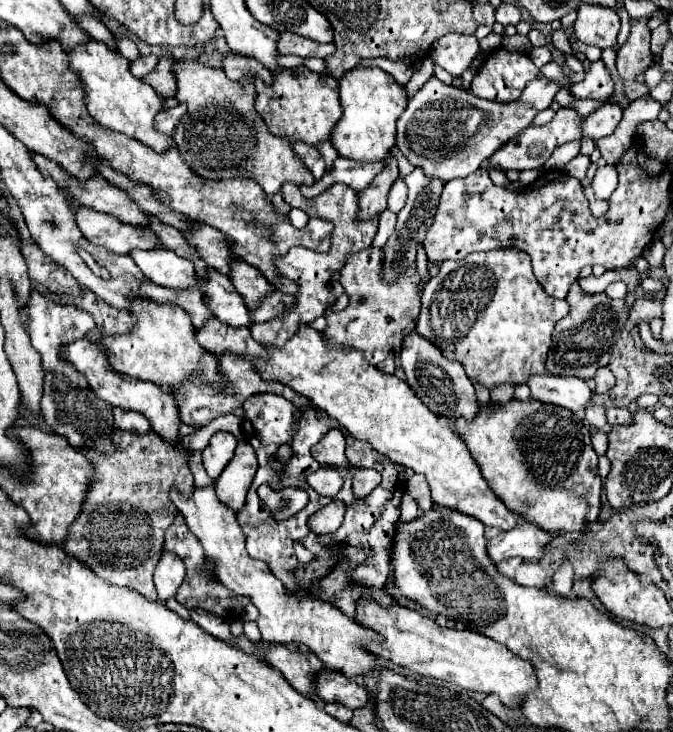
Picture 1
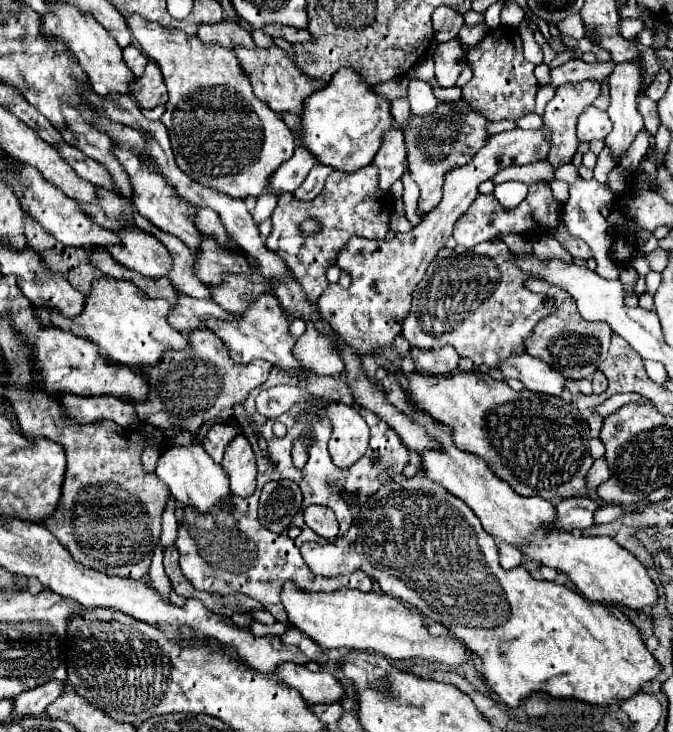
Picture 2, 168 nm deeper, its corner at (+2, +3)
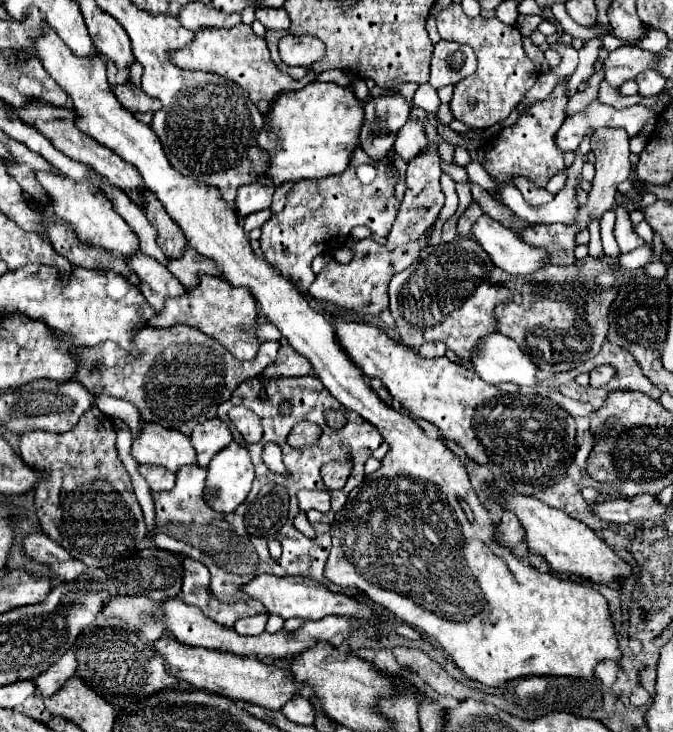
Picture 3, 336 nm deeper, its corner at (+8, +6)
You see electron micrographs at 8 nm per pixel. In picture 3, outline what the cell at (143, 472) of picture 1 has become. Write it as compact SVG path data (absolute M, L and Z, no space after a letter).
M97 407L85 411L77 427L73 427L67 433L59 433L59 435L57 433L23 433L19 455L29 467L43 473L41 481L35 487L35 509L37 509L37 517L39 517L39 525L43 533L51 537L57 545L61 545L65 551L69 551L71 557L79 559L87 567L103 567L143 547L147 539L147 527L145 527L143 511L135 499L131 479L125 471L125 465L121 463L117 455L115 425Z

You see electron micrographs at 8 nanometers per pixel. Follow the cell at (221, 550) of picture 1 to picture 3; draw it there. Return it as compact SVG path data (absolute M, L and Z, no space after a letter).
M141 421L139 425L139 435L131 445L131 455L139 463L161 465L173 473L181 465L195 463L195 449L191 449L191 439L187 435L147 421Z

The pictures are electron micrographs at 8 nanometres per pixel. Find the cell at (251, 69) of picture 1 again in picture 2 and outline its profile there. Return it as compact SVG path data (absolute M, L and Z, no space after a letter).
M223 20L221 24L215 24L215 26L201 26L199 28L199 40L205 44L205 46L223 46L223 48L255 48L255 42L251 38L251 32L245 30L243 26L239 24L233 24L233 22L227 22Z

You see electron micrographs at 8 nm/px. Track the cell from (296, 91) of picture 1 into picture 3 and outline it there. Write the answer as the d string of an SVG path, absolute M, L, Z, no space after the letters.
M235 25L231 29L197 29L193 41L183 47L177 49L169 55L169 61L173 65L177 65L179 69L189 69L189 71L205 71L205 73L215 73L221 75L233 83L237 83L239 87L243 87L253 103L259 103L261 99L267 101L275 101L275 97L279 97L285 91L293 91L299 87L305 87L313 81L317 81L315 73L307 73L303 79L293 79L287 73L281 73L277 69L277 65L271 61L269 57L269 49L265 39L257 37L249 25Z

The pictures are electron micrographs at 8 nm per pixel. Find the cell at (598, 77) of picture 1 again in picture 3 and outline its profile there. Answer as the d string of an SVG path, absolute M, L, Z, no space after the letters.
M559 85L549 99L531 105L515 125L503 129L491 143L481 145L485 153L481 165L487 171L487 175L493 181L499 181L499 185L511 185L515 177L525 177L533 181L537 187L545 189L549 179L565 169L563 153L555 149L555 133L559 125L565 121L565 105L567 105L565 85Z

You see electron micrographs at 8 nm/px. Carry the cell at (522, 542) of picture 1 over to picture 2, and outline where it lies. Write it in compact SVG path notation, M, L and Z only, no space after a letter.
M569 498L555 504L555 522L553 530L575 532L589 528L593 524L593 512L599 508L591 498Z

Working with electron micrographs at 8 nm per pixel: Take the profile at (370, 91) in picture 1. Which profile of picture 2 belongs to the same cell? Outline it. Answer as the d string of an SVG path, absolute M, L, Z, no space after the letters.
M341 68L323 90L309 96L301 122L301 144L309 148L321 164L341 172L355 172L357 168L371 164L381 148L383 134L393 128L391 102L375 94L373 86L351 68Z

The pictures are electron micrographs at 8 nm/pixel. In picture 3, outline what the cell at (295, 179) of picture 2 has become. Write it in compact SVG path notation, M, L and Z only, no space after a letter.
M251 183L251 185L239 187L237 199L235 199L237 217L245 219L247 215L251 215L255 211L269 209L273 193L275 193L275 189L271 189L271 193L267 193L267 189L263 189L263 185L259 185L259 183Z

